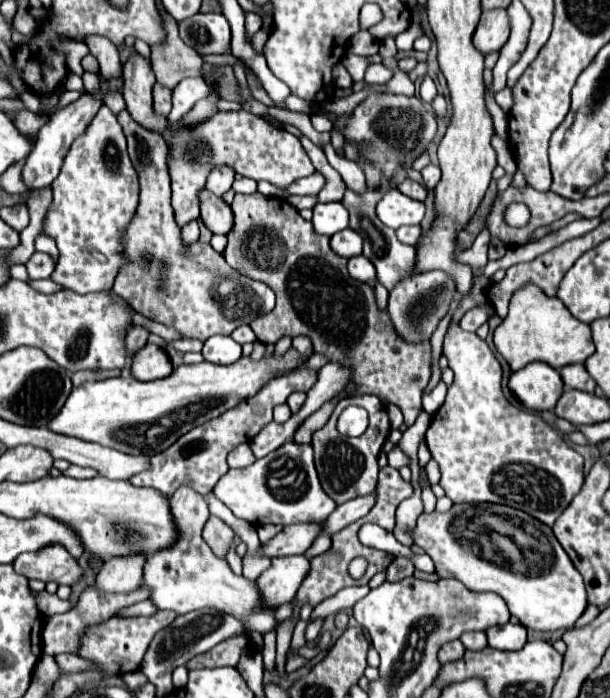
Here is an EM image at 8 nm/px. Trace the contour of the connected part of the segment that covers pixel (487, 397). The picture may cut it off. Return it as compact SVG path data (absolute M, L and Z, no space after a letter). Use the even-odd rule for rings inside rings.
M451 323L443 341L443 355L449 359L455 381L447 391L445 403L433 415L425 441L431 457L439 463L439 483L447 497L451 497L453 503L503 503L523 509L531 517L537 517L541 523L551 527L583 485L583 457L563 441L563 435L557 429L547 425L533 412L505 399L501 389L501 365L489 345L477 333L463 331L459 323Z

